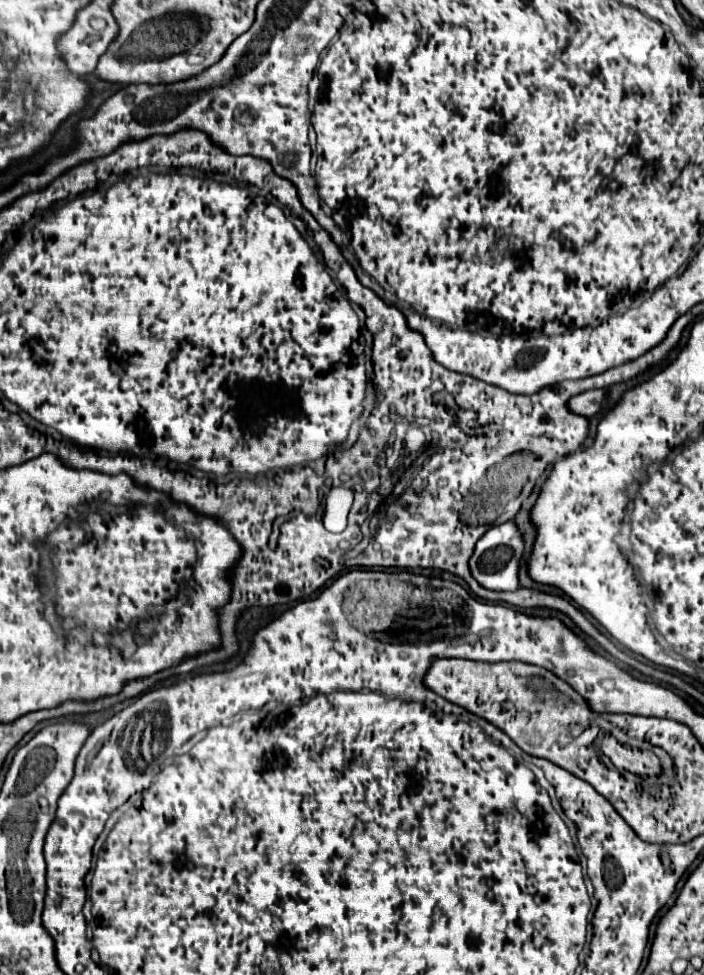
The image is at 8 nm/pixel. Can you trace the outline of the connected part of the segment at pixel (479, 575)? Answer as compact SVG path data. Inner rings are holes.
M512 521L506 525L492 527L486 537L478 539L474 553L470 557L470 571L472 577L490 591L516 591L518 589L518 563L520 563L520 553L522 553L522 539Z

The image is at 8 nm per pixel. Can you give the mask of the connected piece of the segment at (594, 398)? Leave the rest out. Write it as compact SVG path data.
M598 389L596 391L584 391L584 393L576 395L576 397L570 397L568 409L572 413L582 415L582 417L592 417L594 413L600 411L600 403L602 403L604 395L606 395L604 389L600 389L600 391Z

